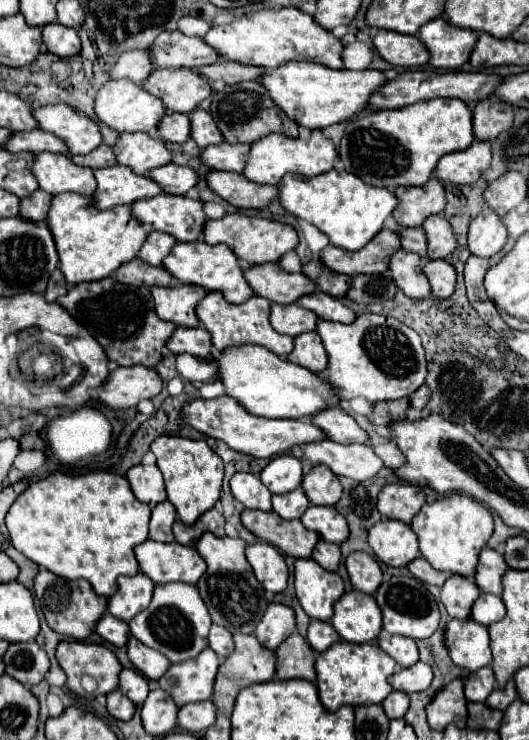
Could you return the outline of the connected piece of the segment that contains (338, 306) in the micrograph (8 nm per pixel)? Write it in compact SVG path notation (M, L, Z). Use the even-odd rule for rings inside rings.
M315 291L309 295L303 295L297 299L297 303L309 311L313 311L319 319L325 321L337 321L337 323L351 323L355 319L355 313L345 307L339 299L323 293L323 291Z

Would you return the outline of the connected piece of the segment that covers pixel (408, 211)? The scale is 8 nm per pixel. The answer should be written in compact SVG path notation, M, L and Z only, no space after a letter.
M431 177L423 187L399 187L397 211L393 217L401 227L419 227L429 215L443 213L445 189L443 183Z

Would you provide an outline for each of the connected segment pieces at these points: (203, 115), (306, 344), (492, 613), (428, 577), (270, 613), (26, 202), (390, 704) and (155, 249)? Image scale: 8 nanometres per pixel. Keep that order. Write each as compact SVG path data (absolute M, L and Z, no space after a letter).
M195 109L189 119L191 119L191 139L199 145L199 149L205 149L205 145L217 145L223 141L223 135L219 133L215 121L207 111Z
M315 331L301 333L293 341L295 341L295 347L285 359L309 369L311 373L321 373L327 365L327 357L325 357L327 353L323 349L323 343L319 341L319 335Z
M481 593L479 599L475 601L475 607L471 611L471 617L475 621L479 621L481 625L497 623L497 621L501 621L505 617L505 603L497 595Z
M415 557L409 565L409 571L417 577L417 579L421 579L421 581L425 581L425 583L431 583L431 585L437 585L437 587L441 587L443 583L445 583L445 579L451 575L451 573L447 573L447 571L437 571L437 569L433 569L431 567L431 563L425 559L425 557Z
M273 603L269 605L267 613L259 621L255 635L259 643L263 643L267 649L277 649L283 639L287 639L295 631L295 613L291 607Z
M37 189L35 193L31 193L29 197L21 199L21 207L19 207L19 217L21 219L31 219L31 221L45 221L47 217L47 205L51 205L51 195L43 193L41 189Z
M393 691L391 695L387 695L387 699L381 705L383 705L389 719L399 719L409 709L409 695L403 691Z
M151 231L147 233L147 239L139 251L139 259L143 259L145 263L149 265L161 265L163 257L167 257L167 253L171 251L171 247L175 245L177 241L171 237L171 235L165 235L165 233L159 233L159 231Z

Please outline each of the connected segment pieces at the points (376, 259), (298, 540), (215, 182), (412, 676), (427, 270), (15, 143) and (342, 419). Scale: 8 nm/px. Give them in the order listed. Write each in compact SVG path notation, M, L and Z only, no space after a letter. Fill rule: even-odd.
M381 229L363 249L359 251L343 251L335 245L327 245L317 257L323 265L327 265L335 273L343 275L379 275L387 271L387 257L397 249L399 235L389 229Z
M245 509L241 513L241 521L253 535L265 539L285 555L291 555L295 559L311 557L313 547L319 541L319 535L305 529L301 521L283 521L275 511Z
M209 171L207 185L227 203L239 209L259 209L269 205L275 199L273 185L255 185L241 177L241 173L223 173L223 171Z
M417 661L413 667L401 669L391 677L393 687L429 687L433 679L433 671L427 663Z
M445 259L427 261L423 265L423 273L429 279L431 295L437 299L447 299L455 291L455 267Z
M33 129L27 133L13 133L3 143L3 149L7 149L9 153L31 151L37 155L41 151L49 151L49 153L67 155L67 145L63 145L63 141L59 141L59 137L55 137L51 133L43 133L41 129Z
M329 407L329 409L315 413L315 417L311 417L311 423L315 427L319 427L325 433L325 437L329 437L331 441L337 441L337 443L369 443L367 433L341 407Z

